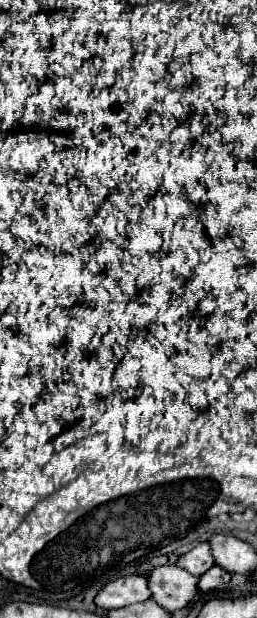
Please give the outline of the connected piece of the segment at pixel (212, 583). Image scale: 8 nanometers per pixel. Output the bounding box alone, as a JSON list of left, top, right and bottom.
[200,565,232,593]

